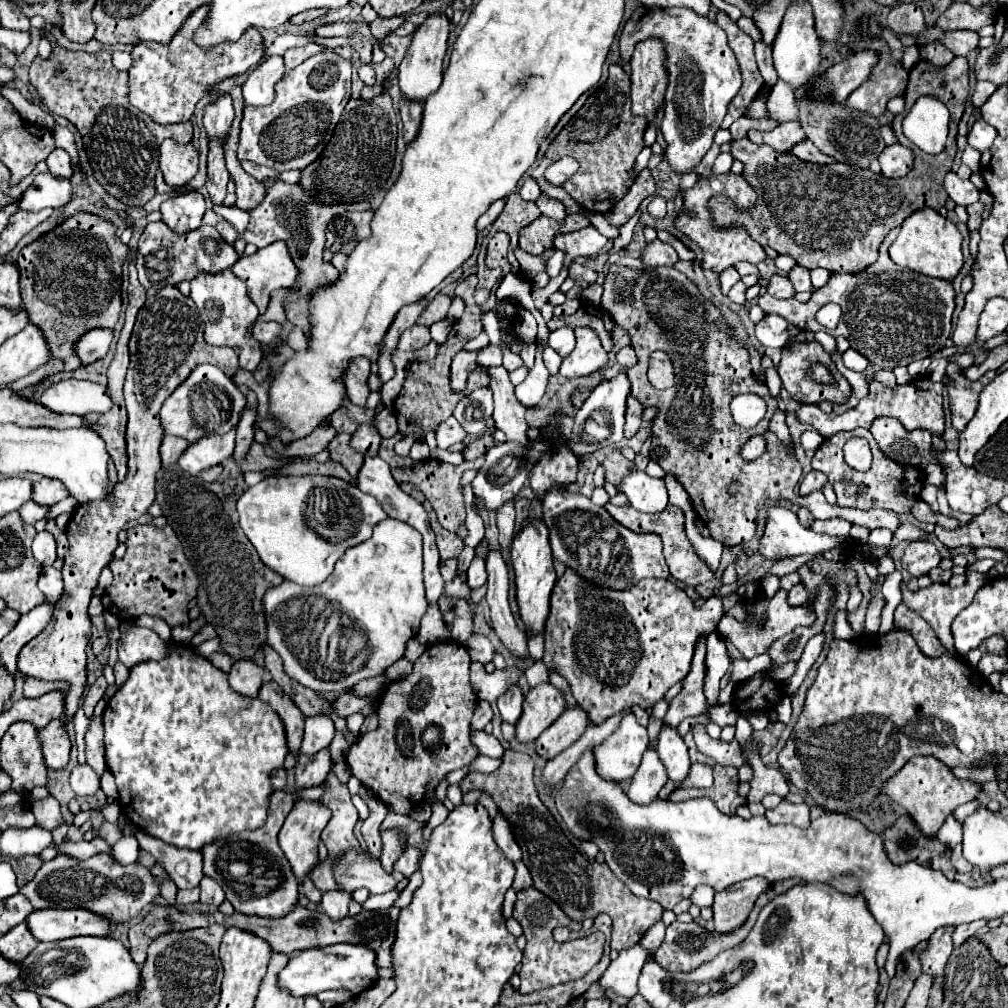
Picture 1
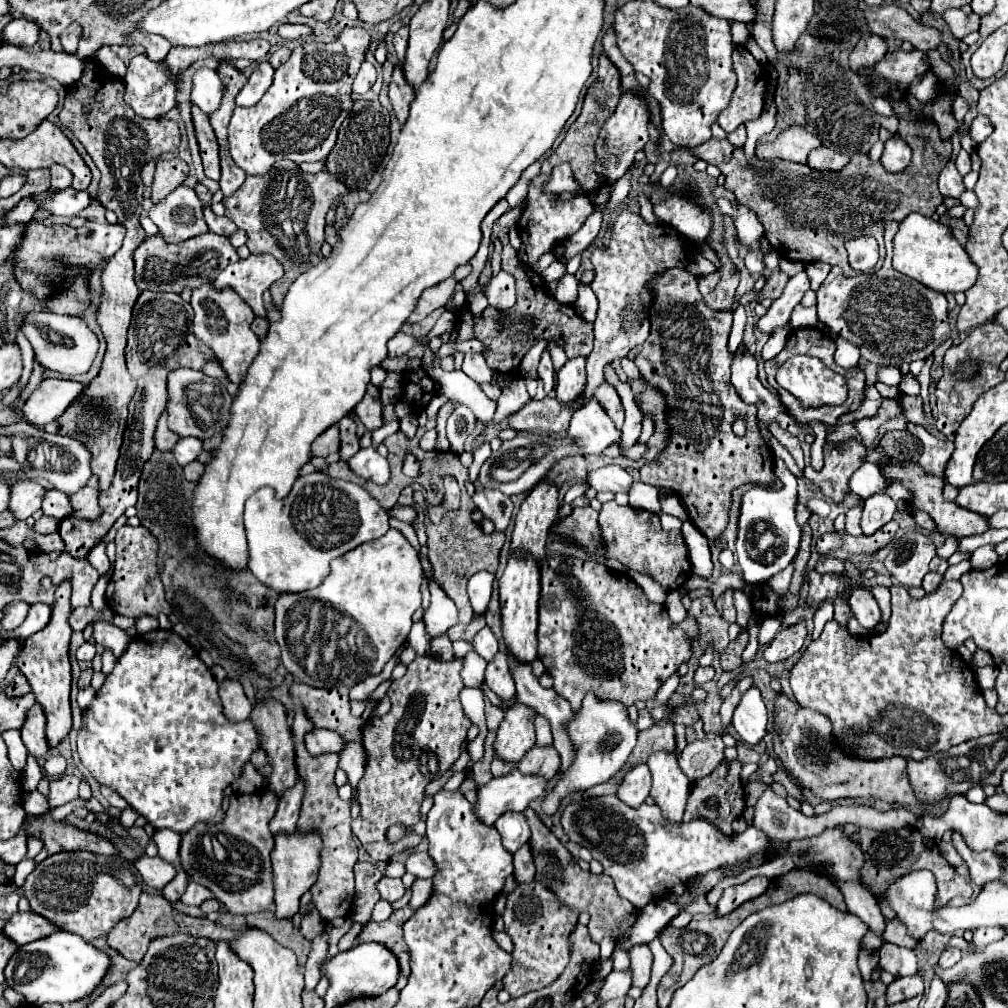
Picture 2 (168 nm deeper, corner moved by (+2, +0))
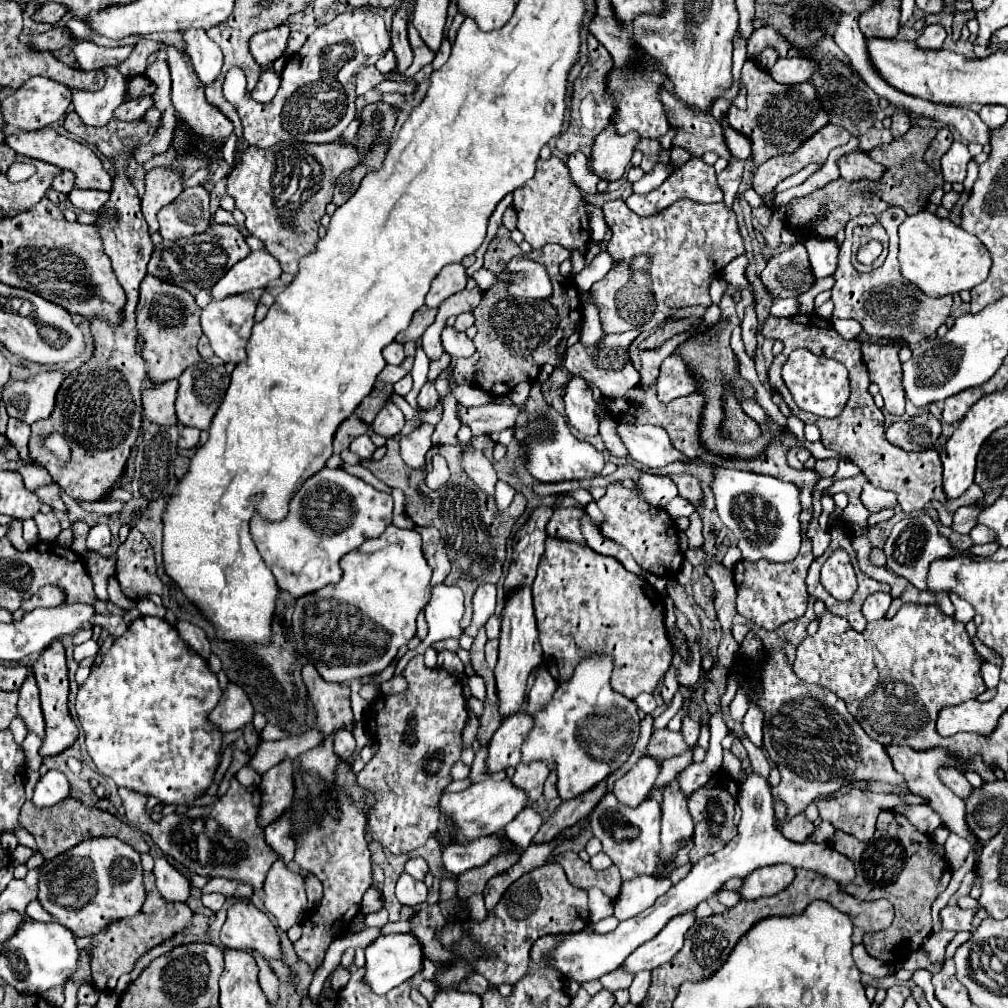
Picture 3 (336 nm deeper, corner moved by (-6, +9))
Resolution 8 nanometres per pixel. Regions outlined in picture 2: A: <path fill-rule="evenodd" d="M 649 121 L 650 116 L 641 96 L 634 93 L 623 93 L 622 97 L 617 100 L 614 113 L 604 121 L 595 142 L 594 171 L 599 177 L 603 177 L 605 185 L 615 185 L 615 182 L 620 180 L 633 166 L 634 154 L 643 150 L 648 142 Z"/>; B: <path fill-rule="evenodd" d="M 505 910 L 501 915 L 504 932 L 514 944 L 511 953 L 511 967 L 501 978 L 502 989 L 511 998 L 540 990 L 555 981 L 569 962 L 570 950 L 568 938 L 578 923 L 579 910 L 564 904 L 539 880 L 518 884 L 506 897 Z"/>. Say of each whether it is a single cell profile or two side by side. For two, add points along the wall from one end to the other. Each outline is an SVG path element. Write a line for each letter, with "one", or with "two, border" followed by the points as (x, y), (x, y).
A: one
B: one

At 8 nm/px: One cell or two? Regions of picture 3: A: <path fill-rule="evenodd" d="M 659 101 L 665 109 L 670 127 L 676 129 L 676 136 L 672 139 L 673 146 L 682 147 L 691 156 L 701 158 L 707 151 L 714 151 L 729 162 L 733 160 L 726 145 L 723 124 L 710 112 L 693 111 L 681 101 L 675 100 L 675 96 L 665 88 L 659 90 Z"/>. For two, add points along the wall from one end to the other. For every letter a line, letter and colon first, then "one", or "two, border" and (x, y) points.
A: one

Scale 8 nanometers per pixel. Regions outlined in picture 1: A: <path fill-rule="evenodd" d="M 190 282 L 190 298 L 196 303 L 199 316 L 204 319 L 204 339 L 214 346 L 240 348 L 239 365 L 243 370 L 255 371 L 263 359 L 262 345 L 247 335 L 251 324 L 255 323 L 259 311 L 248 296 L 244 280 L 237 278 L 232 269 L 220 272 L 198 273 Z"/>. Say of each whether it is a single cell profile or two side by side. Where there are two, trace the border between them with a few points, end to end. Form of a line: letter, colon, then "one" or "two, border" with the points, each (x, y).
A: one

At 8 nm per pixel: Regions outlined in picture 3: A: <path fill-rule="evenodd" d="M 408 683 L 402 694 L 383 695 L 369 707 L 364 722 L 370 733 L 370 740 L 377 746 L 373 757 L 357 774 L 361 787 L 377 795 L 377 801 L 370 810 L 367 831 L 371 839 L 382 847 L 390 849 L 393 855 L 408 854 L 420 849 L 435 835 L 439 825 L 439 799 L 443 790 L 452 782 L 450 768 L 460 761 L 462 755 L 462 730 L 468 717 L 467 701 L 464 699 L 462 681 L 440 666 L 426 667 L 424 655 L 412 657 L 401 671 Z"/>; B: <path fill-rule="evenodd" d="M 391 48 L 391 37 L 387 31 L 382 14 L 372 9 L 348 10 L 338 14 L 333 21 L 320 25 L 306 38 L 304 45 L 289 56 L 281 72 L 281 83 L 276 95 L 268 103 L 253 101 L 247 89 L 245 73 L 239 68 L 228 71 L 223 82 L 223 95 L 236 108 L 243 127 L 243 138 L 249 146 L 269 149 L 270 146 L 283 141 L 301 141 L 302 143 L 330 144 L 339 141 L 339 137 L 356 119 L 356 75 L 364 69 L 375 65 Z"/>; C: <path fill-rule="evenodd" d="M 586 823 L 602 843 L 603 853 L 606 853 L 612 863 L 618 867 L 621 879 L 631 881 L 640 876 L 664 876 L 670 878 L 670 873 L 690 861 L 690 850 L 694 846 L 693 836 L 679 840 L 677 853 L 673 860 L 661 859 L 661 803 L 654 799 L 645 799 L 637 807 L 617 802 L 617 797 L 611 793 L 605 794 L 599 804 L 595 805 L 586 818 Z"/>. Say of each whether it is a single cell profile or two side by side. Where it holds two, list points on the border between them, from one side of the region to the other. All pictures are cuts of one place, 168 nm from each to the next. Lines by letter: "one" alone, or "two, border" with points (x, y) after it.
A: one
B: one
C: one

